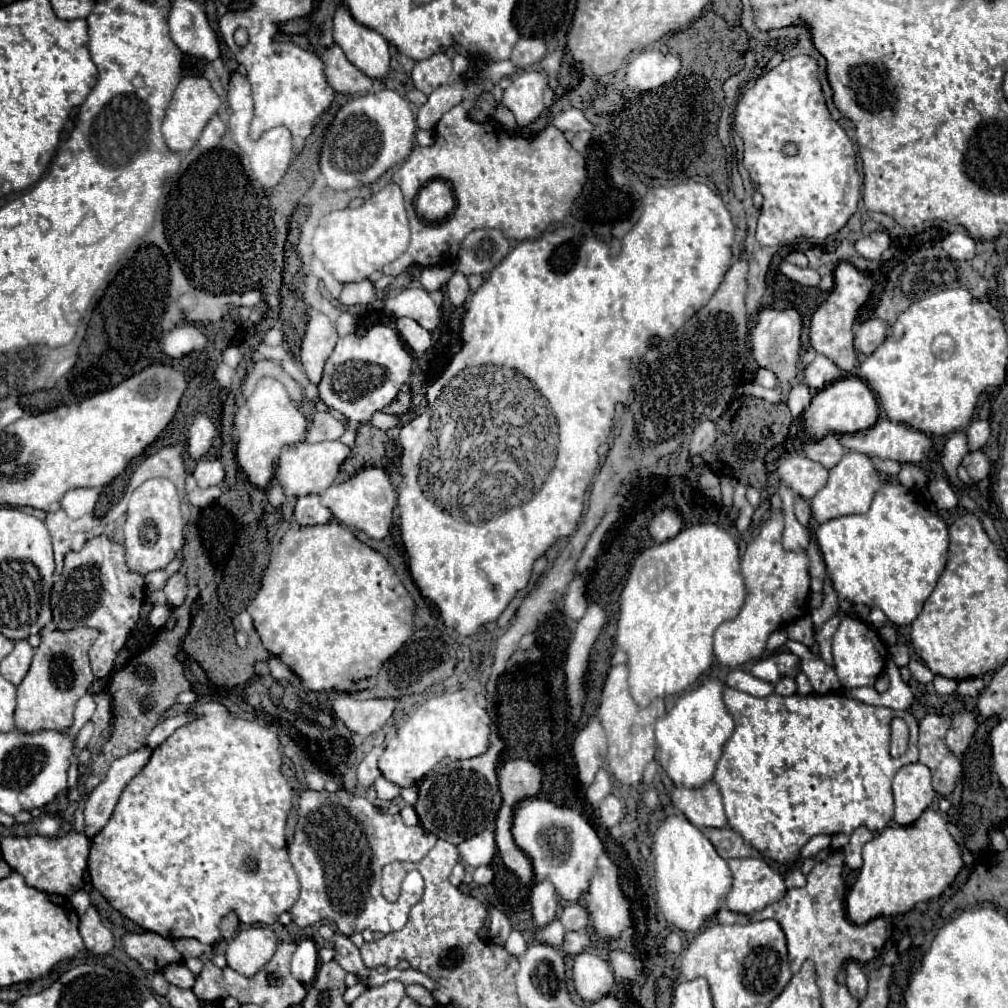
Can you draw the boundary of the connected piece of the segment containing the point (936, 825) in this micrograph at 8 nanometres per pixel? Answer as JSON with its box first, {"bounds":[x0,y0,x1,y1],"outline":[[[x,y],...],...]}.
{"bounds":[846,810,964,924],"outline":[[[924,810],[922,816],[910,824],[910,826],[888,826],[884,828],[878,836],[874,836],[862,850],[862,860],[864,866],[860,868],[858,880],[854,882],[852,890],[848,892],[846,898],[846,912],[852,922],[856,924],[866,924],[872,918],[878,916],[896,916],[904,914],[914,908],[916,902],[926,902],[932,898],[938,898],[956,878],[960,868],[964,866],[962,862],[962,852],[956,840],[950,836],[946,828],[946,820],[940,812],[936,810]]]}

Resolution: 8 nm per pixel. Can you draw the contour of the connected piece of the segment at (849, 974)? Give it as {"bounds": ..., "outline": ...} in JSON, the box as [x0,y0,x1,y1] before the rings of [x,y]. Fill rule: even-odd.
{"bounds":[846,960,868,1000],"outline":[[[850,960],[846,964],[846,986],[850,990],[850,994],[854,994],[854,998],[862,1000],[866,996],[866,986],[868,986],[868,978],[866,974],[860,970],[858,962]]]}

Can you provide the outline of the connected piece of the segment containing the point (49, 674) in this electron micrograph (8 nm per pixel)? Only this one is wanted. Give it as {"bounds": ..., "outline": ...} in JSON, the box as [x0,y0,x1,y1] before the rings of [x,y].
{"bounds":[16,628,98,732],"outline":[[[72,628],[72,630],[40,630],[40,646],[34,650],[34,658],[28,674],[18,686],[16,700],[16,730],[32,732],[38,730],[64,730],[72,722],[72,714],[76,702],[86,694],[94,674],[90,670],[88,650],[98,636],[96,630],[90,628]]]}

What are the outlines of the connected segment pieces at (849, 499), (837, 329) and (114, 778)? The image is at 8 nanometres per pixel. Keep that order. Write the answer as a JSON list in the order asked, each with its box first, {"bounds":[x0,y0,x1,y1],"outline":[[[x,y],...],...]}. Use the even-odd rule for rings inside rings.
[{"bounds":[812,452,882,524],"outline":[[[848,452],[832,470],[828,476],[828,482],[822,490],[816,492],[812,498],[812,518],[816,524],[828,522],[830,518],[838,518],[842,514],[864,514],[870,508],[870,502],[882,484],[880,474],[872,466],[870,458],[860,452]]]},{"bounds":[810,262,874,372],"outline":[[[842,262],[834,272],[834,290],[828,296],[828,300],[814,312],[812,326],[810,326],[810,348],[814,348],[818,354],[830,358],[840,370],[852,372],[856,368],[856,352],[854,352],[854,320],[858,316],[860,306],[868,300],[868,294],[872,290],[874,280],[860,274],[852,264]]]},{"bounds":[84,746,152,838],"outline":[[[144,746],[112,762],[106,778],[92,790],[90,798],[86,800],[84,818],[86,818],[88,838],[96,836],[108,824],[124,786],[148,764],[150,754],[152,754],[152,748]]]}]

